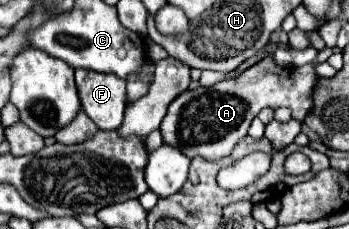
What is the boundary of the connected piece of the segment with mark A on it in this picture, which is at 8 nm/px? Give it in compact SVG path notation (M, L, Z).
M323 48L319 50L317 58L305 66L281 66L273 56L267 56L237 80L217 82L209 88L209 92L207 88L183 92L171 102L169 112L161 122L163 142L177 146L189 158L201 156L207 160L221 160L231 154L233 146L241 138L245 138L253 118L263 108L277 110L285 106L291 110L293 120L303 122L305 116L309 116L313 110L313 88L319 80L315 66L325 62L331 54L333 48Z

